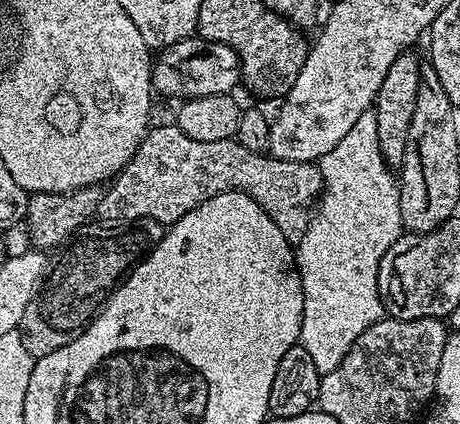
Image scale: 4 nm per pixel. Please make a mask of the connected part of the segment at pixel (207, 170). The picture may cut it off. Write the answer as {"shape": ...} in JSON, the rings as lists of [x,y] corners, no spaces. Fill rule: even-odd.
{"shape":[[[175,123],[169,125],[154,124],[146,132],[141,146],[135,151],[132,161],[128,161],[111,184],[101,195],[101,202],[96,211],[98,218],[105,221],[129,221],[125,223],[140,223],[157,221],[166,227],[175,224],[187,211],[199,207],[207,199],[211,199],[220,193],[232,193],[240,191],[248,193],[259,207],[277,224],[279,231],[287,239],[291,246],[297,246],[303,239],[303,231],[307,231],[309,218],[315,212],[315,206],[323,192],[321,184],[321,166],[311,161],[284,161],[265,153],[247,151],[236,141],[216,141],[215,143],[203,143],[203,139],[191,139],[191,135],[184,133]]]}

